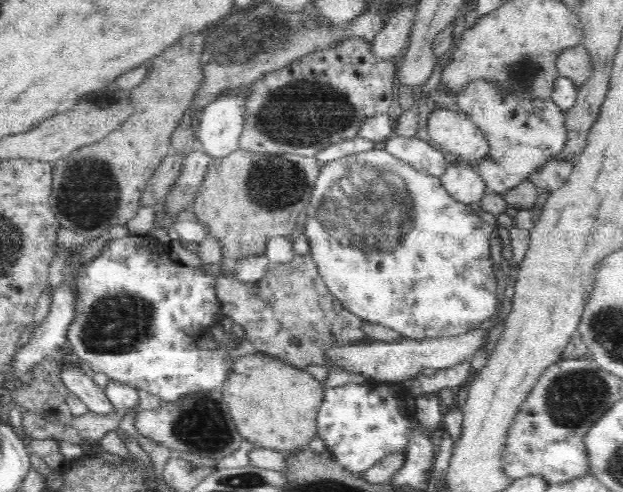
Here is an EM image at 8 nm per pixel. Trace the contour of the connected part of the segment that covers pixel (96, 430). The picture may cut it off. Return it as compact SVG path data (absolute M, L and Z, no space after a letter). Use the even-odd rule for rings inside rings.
M119 409L113 414L100 415L95 413L81 414L74 416L70 422L86 441L98 441L103 438L107 432L116 430L119 426L119 421L129 413L129 409Z

